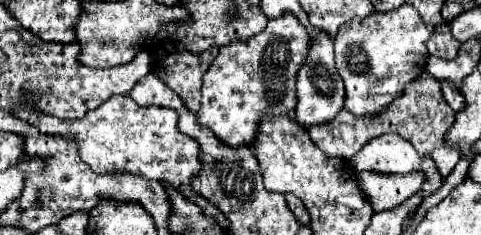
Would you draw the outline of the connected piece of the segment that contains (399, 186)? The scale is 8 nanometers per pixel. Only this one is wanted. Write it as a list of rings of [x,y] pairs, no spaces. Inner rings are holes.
[[[411,172],[407,176],[383,176],[383,174],[359,174],[359,188],[371,202],[375,212],[383,212],[399,206],[425,182],[423,172]]]

